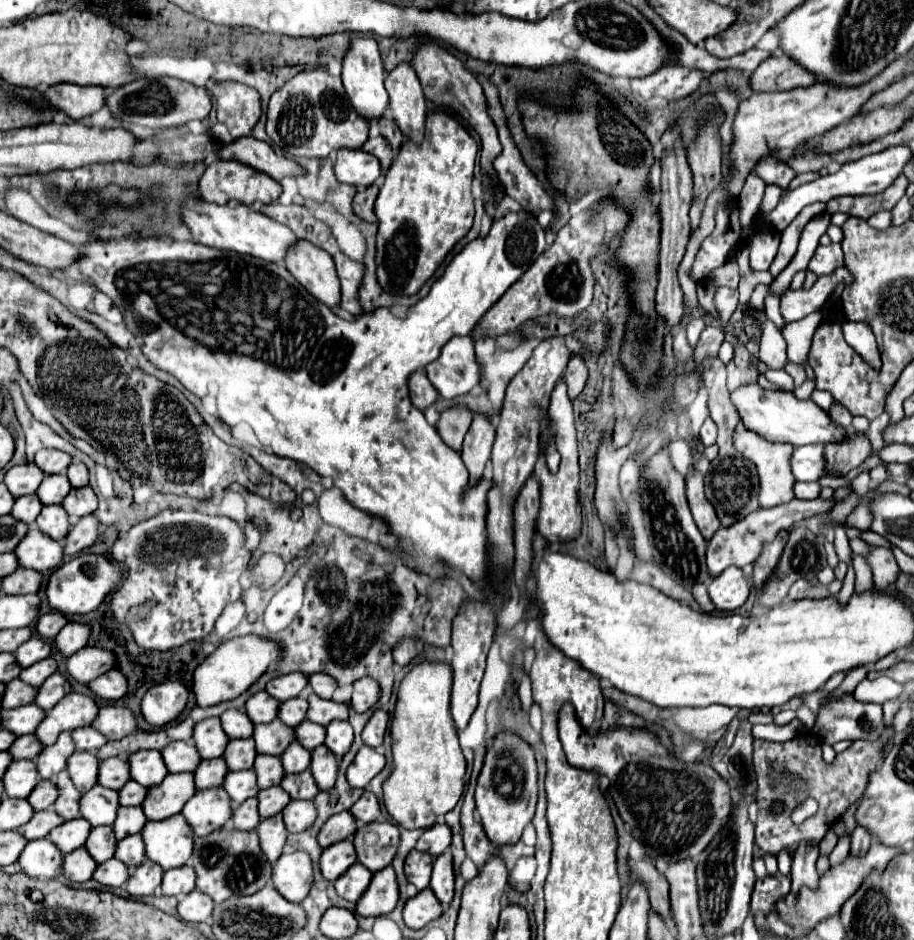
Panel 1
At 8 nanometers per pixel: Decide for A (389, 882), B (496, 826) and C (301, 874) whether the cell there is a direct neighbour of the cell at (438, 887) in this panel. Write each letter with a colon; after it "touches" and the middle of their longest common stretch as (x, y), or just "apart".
A: apart
B: apart
C: apart

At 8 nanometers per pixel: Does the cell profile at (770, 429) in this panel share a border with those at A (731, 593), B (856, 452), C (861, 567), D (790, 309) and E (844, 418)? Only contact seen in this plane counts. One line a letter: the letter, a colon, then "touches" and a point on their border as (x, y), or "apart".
A: apart
B: touches (837, 441)
C: apart
D: apart
E: touches (835, 422)

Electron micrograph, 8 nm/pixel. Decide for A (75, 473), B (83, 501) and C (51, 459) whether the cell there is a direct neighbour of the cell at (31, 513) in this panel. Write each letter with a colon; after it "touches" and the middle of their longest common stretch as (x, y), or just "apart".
A: apart
B: apart
C: apart

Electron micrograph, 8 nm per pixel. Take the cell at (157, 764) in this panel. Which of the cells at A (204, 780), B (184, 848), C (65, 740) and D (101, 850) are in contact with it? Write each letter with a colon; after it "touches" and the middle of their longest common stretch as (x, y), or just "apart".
A: apart
B: apart
C: apart
D: apart

